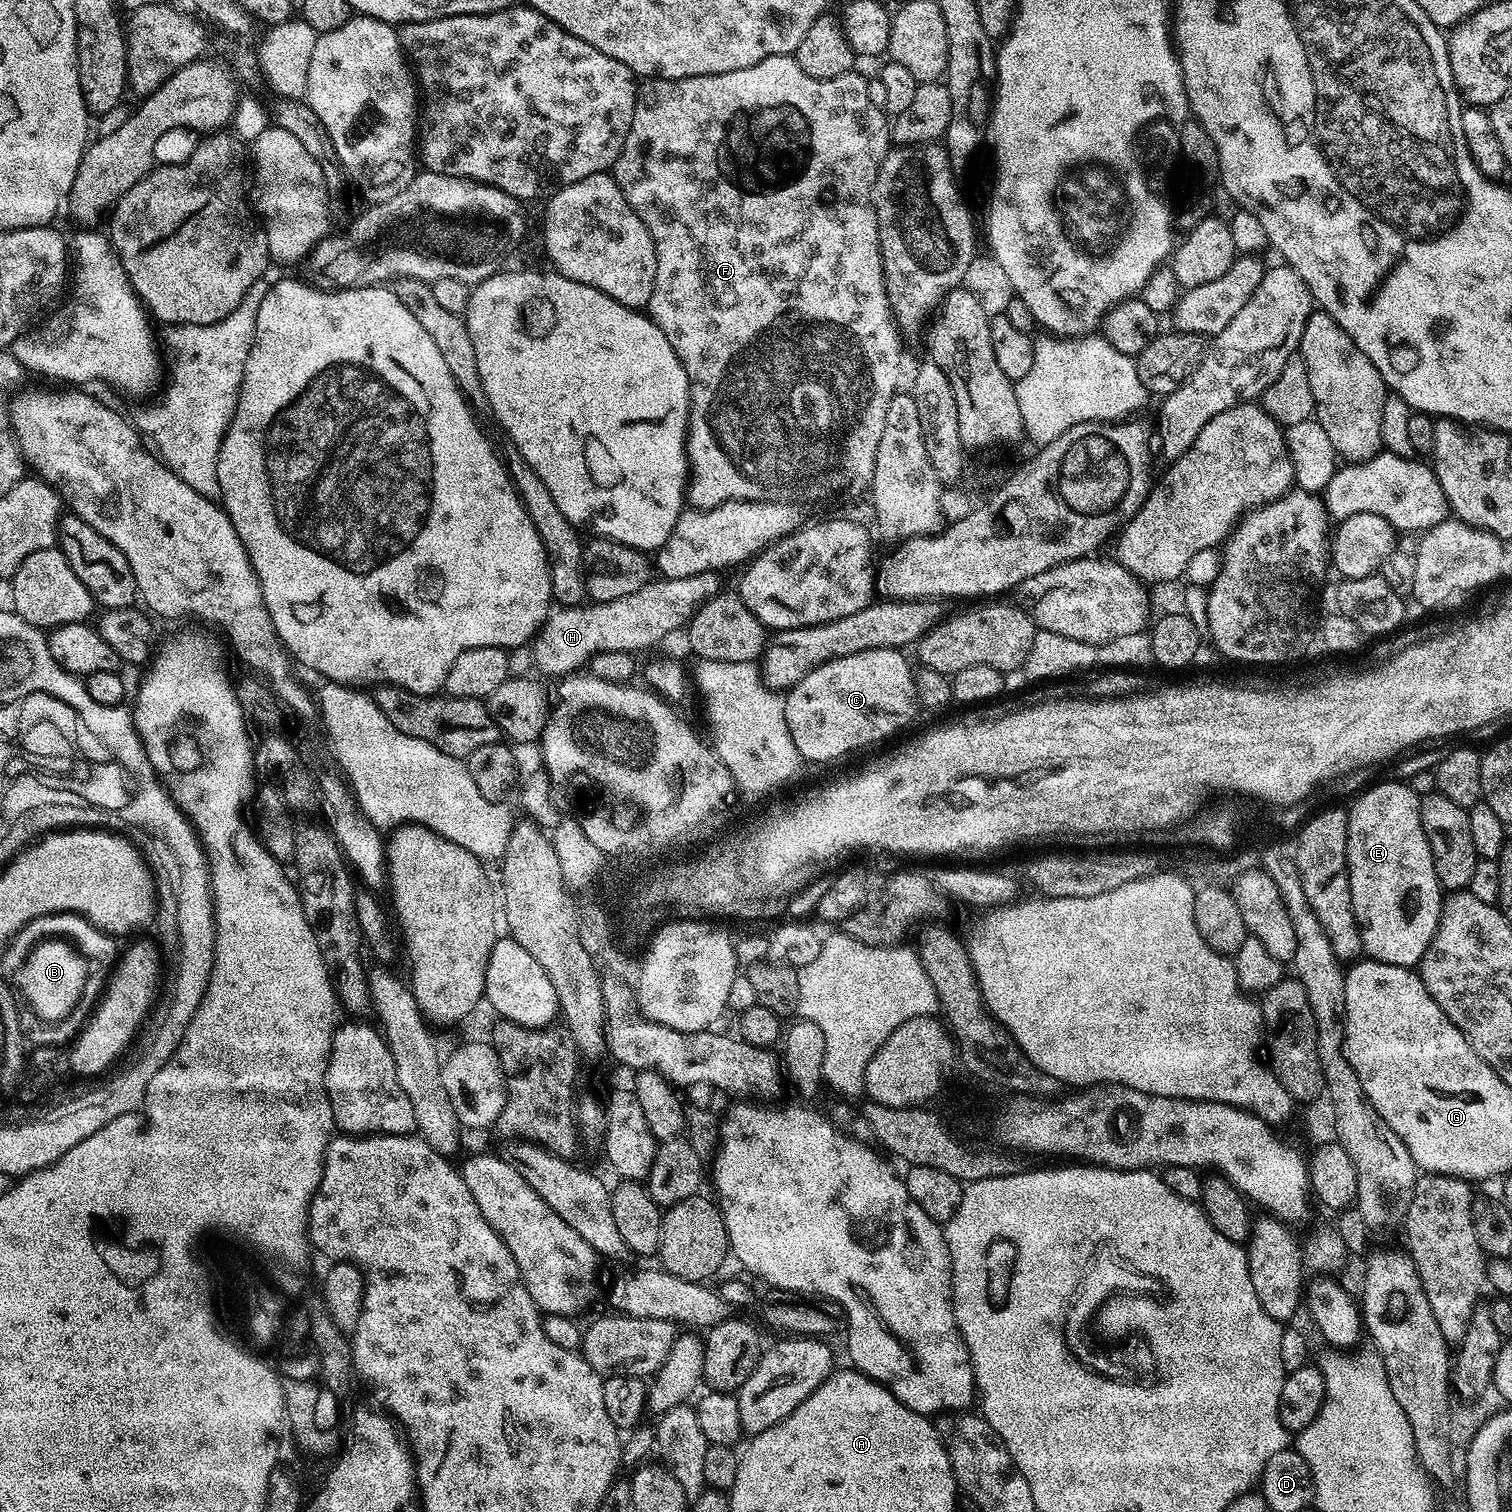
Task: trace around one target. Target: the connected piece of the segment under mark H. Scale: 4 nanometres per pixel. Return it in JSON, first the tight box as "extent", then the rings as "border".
{"extent":[531,571,722,678],"border":[[[714,571],[673,580],[653,578],[646,586],[642,586],[642,590],[634,590],[634,594],[626,594],[626,598],[618,598],[614,602],[594,602],[586,608],[557,607],[544,617],[544,623],[531,641],[533,665],[558,678],[583,669],[595,652],[639,654],[643,648],[652,648],[671,632],[679,628],[681,631],[701,604],[722,591],[720,576],[719,571]]]}

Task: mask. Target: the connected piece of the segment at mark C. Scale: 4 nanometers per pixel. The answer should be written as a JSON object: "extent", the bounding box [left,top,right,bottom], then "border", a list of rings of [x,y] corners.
{"extent":[783,648,918,761],"border":[[[875,648],[849,656],[836,656],[787,689],[783,697],[786,726],[790,726],[790,738],[794,738],[805,761],[840,760],[859,748],[878,743],[880,739],[890,739],[895,728],[904,728],[908,720],[915,718],[914,710],[917,712],[918,708],[916,677],[911,671],[908,673],[908,660],[900,655],[904,654],[894,648]]]}

